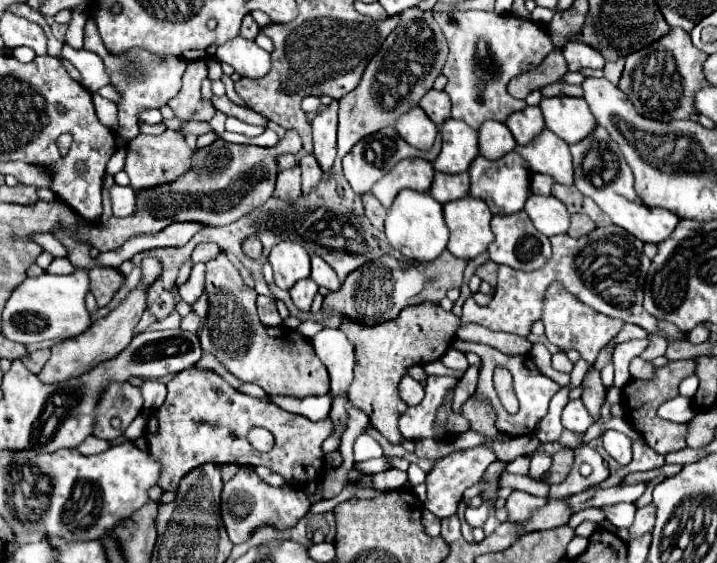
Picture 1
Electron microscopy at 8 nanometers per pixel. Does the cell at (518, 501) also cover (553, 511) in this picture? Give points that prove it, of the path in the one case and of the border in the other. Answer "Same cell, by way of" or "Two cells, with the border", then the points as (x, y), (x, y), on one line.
Two cells, with the border (512, 523), (526, 523), (532, 517), (532, 514), (534, 514), (536, 510), (539, 510), (541, 507), (544, 507), (547, 504), (548, 500)

